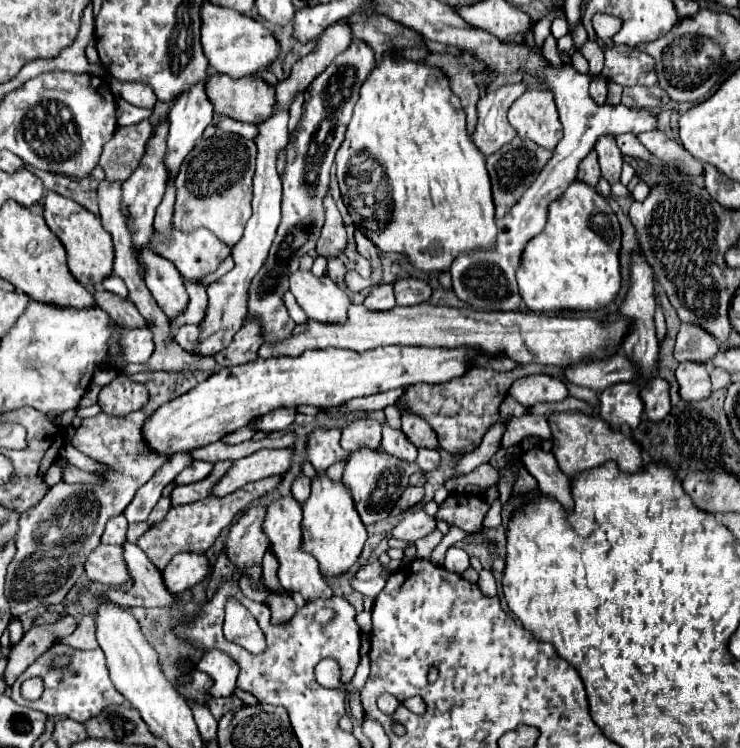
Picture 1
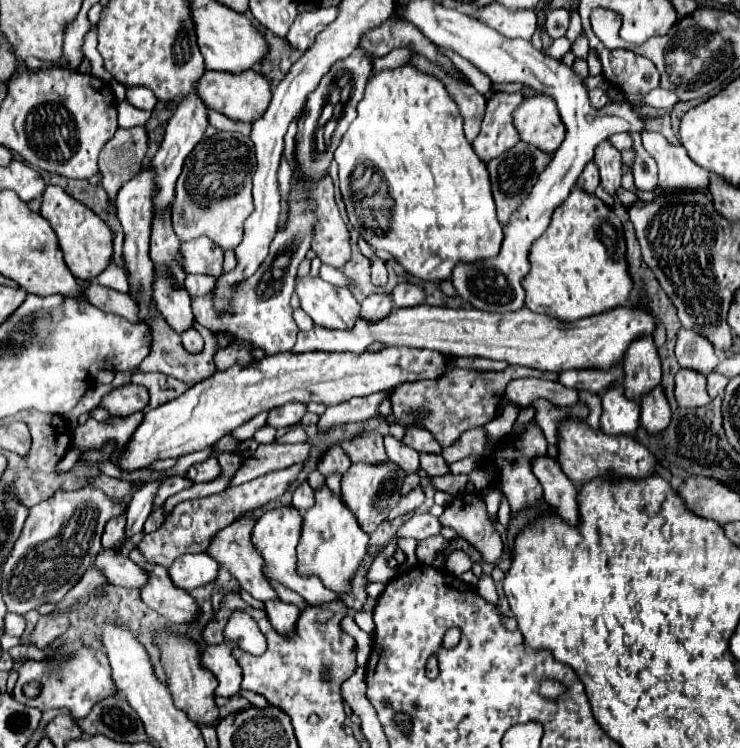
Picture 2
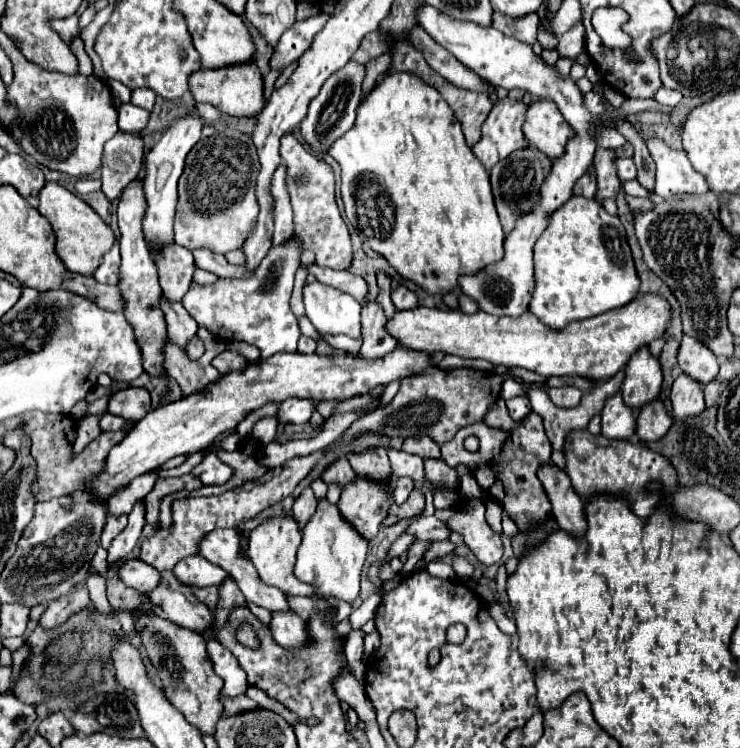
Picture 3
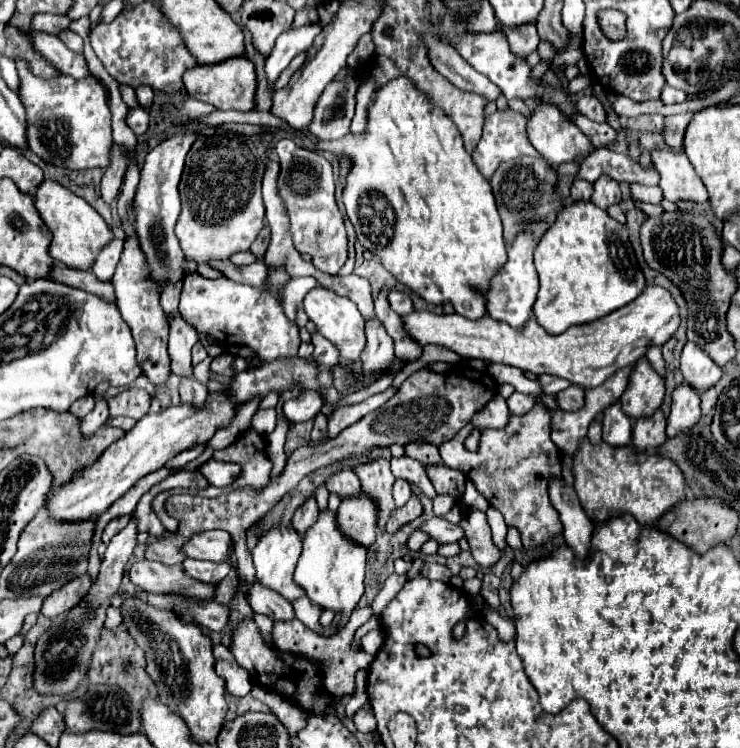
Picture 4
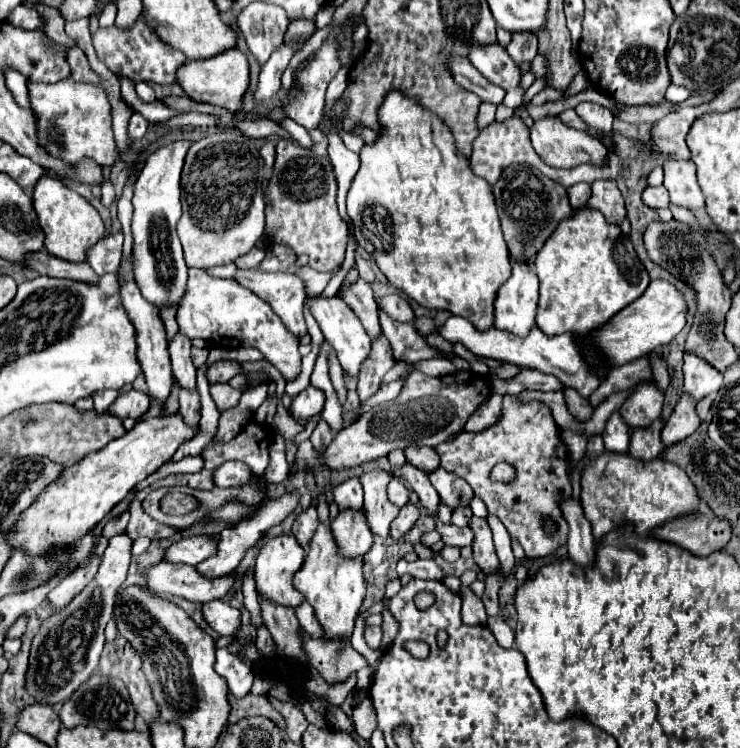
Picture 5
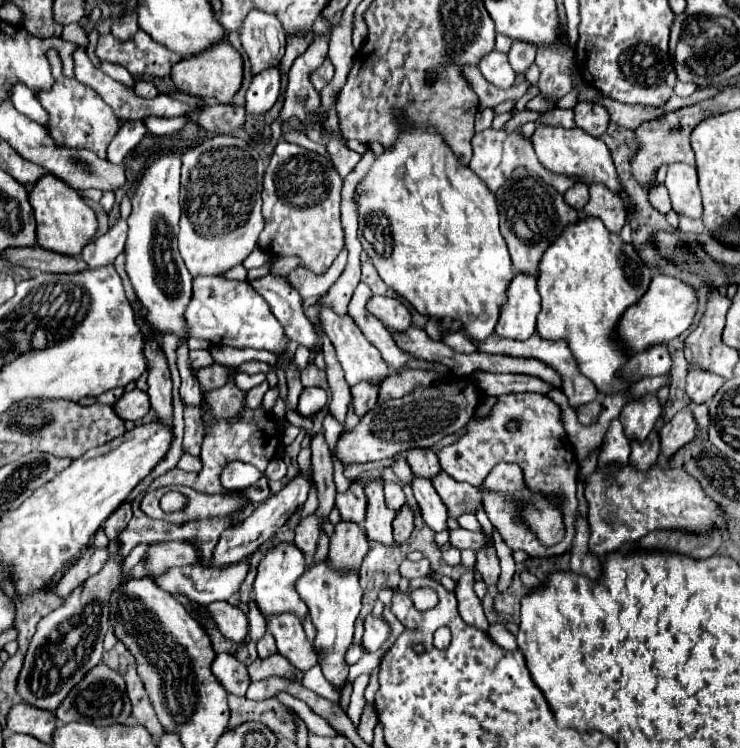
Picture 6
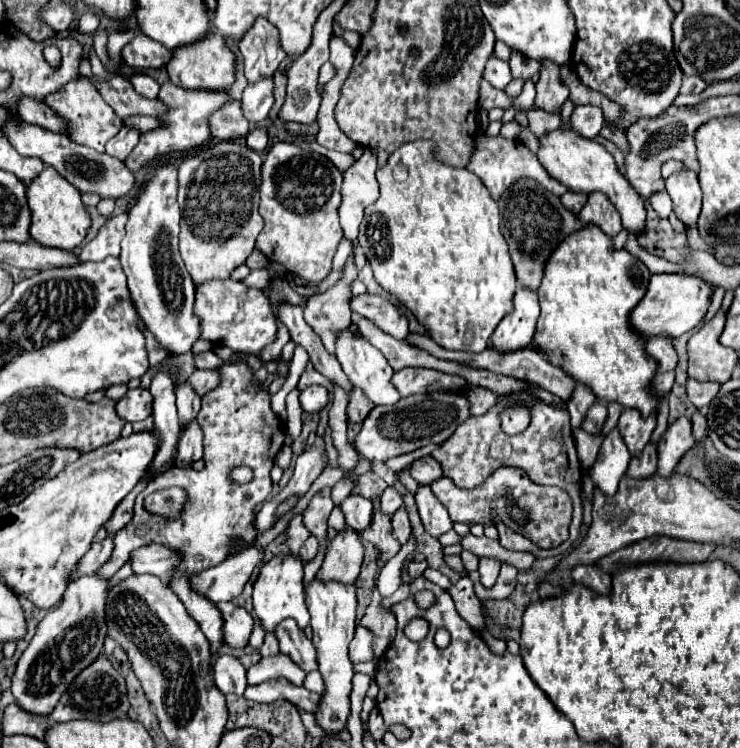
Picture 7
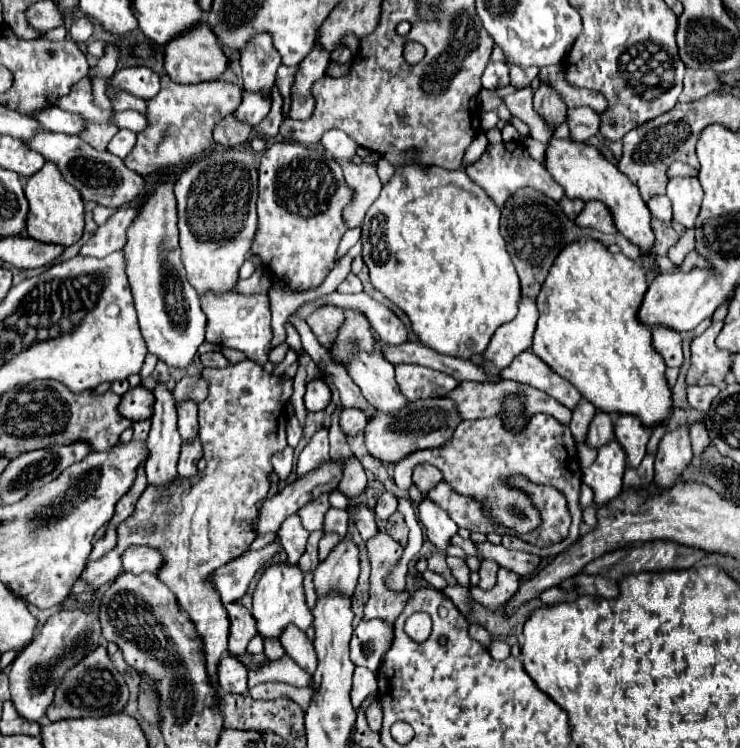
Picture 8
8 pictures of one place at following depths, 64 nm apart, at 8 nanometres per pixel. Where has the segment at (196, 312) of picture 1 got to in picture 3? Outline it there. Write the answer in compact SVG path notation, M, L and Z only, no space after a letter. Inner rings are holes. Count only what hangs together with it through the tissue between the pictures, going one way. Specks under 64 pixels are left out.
M196 270L194 274L192 274L192 282L194 284L198 284L198 286L204 286L204 284L214 284L214 280L218 280L218 276L216 274L212 274L212 272L206 272L206 270Z

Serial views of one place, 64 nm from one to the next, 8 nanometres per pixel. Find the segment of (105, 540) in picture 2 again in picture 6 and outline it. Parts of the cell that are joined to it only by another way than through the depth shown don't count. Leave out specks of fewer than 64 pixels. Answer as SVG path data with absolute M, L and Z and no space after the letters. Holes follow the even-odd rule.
M122 504L108 520L106 520L106 524L104 524L104 532L106 532L106 536L112 540L112 538L116 538L124 528L126 528L126 524L130 522L130 518L132 518L132 510L130 510L130 504Z

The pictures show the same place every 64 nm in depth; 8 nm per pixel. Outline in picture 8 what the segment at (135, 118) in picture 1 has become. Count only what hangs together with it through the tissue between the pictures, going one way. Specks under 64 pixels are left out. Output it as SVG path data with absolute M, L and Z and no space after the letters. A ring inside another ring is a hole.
M118 130L118 134L110 140L110 144L106 146L106 150L114 156L128 156L130 150L134 148L136 144L136 132L130 132L130 130Z

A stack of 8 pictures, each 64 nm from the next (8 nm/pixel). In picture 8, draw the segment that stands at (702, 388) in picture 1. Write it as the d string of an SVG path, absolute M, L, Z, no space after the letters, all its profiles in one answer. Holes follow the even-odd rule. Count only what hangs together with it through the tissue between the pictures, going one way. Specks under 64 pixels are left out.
M678 426L676 430L666 432L656 452L654 482L662 488L670 488L680 478L680 472L690 464L690 460L692 460L692 446L688 426Z

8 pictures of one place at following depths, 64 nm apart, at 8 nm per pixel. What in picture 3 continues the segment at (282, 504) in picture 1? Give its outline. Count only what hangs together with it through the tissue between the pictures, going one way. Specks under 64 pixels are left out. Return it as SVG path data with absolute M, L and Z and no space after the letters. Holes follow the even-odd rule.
M272 516L272 518L266 518L260 526L256 526L256 528L250 532L248 544L250 544L250 546L248 546L248 556L252 558L254 566L258 568L260 578L262 578L266 584L280 588L284 594L308 596L308 598L312 598L312 600L322 600L322 602L326 602L328 606L336 607L337 614L336 618L334 618L334 625L351 615L353 612L351 604L334 597L322 598L322 596L314 596L314 588L310 588L310 584L300 582L300 580L294 576L296 550L298 550L298 546L300 546L300 524L298 524L292 516Z

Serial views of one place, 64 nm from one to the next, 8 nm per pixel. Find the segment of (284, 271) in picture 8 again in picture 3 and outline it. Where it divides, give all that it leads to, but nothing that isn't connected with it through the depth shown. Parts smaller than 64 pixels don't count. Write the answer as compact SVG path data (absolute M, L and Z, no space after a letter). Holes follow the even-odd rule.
M294 134L282 136L280 156L288 166L288 192L294 208L294 232L302 238L302 246L316 254L318 266L328 266L332 270L346 270L352 262L352 246L348 228L340 216L334 200L334 174L332 168L306 152Z

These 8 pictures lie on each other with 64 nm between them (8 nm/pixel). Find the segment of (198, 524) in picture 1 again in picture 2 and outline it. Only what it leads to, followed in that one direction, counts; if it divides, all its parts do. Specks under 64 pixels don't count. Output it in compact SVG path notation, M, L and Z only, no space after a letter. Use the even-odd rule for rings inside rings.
M294 464L286 470L276 470L276 472L268 472L266 476L260 476L256 480L250 480L246 484L228 488L220 494L214 496L206 496L206 498L198 498L198 500L188 500L188 502L180 502L164 520L164 524L150 532L144 534L142 542L138 544L140 552L146 556L146 560L150 564L158 564L164 568L170 568L170 564L180 556L180 554L196 554L196 552L206 552L212 538L218 534L218 530L226 528L228 524L236 522L242 514L280 498L286 488L290 486L290 482L296 480L298 472L302 470L300 464Z

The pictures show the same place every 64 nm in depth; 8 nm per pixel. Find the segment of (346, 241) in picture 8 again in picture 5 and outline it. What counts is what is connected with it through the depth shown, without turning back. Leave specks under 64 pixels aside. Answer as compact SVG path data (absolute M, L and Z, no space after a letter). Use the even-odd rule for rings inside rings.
M302 266L302 268L298 270L298 276L306 280L306 290L308 290L308 294L320 294L320 292L326 288L326 284L330 282L330 278L332 278L338 270L340 270L340 268L322 274L322 272L312 270L310 266Z

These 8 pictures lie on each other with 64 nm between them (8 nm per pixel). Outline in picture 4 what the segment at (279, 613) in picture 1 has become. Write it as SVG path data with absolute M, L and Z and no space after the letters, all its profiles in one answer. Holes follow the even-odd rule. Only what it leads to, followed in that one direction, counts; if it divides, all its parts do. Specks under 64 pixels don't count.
M368 605L364 608L356 608L347 625L337 631L335 635L326 637L312 632L308 626L304 626L298 618L296 620L288 620L288 622L274 622L272 628L272 640L274 646L282 652L296 652L302 654L318 664L322 664L324 668L324 686L332 696L344 698L344 696L354 696L355 676L359 669L367 668L374 660L374 656L364 652L363 650L354 651L351 647L351 642L357 629L365 624L373 616L371 606Z

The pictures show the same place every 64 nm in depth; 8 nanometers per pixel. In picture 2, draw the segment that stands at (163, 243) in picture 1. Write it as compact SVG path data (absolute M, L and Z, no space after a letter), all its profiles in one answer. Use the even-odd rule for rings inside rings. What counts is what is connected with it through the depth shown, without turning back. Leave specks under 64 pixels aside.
M200 236L198 240L180 242L180 266L186 274L208 274L208 276L222 276L222 264L224 251L218 248L212 240L206 240L206 236Z

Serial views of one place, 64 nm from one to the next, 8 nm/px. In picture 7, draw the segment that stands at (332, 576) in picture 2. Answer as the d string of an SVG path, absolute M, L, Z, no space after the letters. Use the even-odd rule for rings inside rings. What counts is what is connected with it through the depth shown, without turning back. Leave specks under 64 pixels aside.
M314 578L312 582L304 584L304 598L310 612L310 626L314 630L314 648L318 652L318 670L324 678L326 692L320 702L320 712L316 712L318 724L328 732L344 730L348 714L350 714L350 690L352 690L352 662L348 658L348 644L354 638L356 630L356 584L342 584L342 582L322 582Z

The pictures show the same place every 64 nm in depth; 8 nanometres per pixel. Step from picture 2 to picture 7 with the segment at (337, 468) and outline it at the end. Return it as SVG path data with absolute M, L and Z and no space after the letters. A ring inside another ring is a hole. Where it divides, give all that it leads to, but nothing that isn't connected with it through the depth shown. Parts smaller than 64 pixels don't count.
M350 494L342 504L340 504L340 510L344 512L344 518L346 518L346 524L352 526L354 530L358 532L364 532L372 520L372 512L374 512L374 506L368 498L360 496L360 494Z

